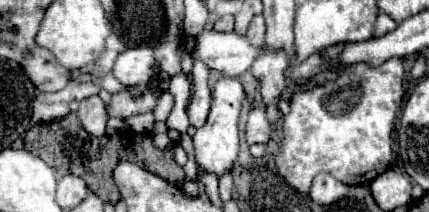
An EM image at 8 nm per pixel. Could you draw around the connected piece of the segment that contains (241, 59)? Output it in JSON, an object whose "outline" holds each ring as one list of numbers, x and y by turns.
{"outline":[[204,29,196,35,196,47,190,53,192,59,200,59,210,69,216,69,228,77,242,75,250,69,254,57,262,47,252,47,246,37,232,33,218,33]]}

